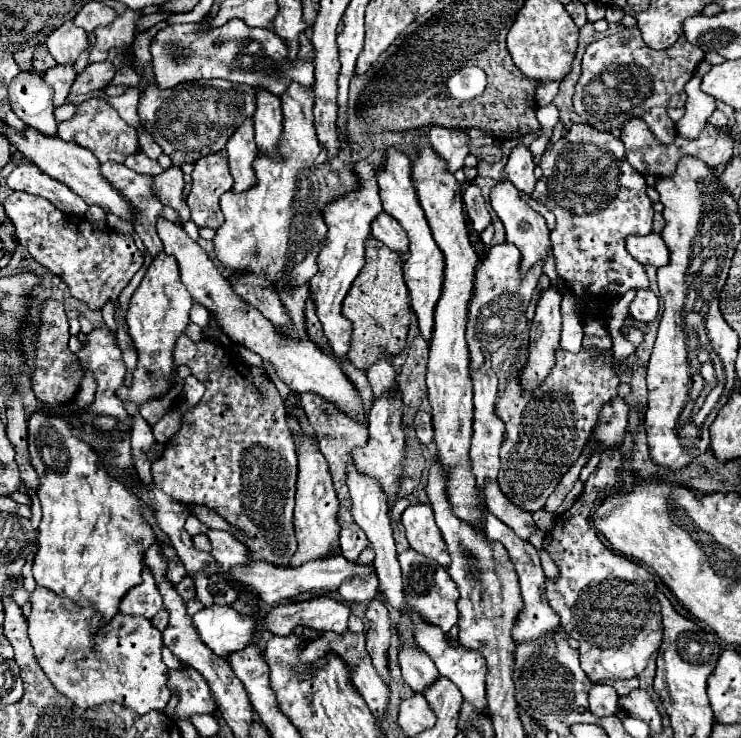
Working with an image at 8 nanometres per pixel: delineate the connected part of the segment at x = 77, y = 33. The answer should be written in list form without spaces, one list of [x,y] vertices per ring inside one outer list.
[[[68,21],[46,39],[46,47],[50,55],[56,59],[56,63],[76,61],[82,49],[88,47],[88,33],[76,27],[72,21]]]

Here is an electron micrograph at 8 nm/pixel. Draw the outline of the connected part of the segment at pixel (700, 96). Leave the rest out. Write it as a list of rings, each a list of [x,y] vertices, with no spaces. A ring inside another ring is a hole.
[[[692,77],[686,83],[686,93],[688,93],[688,101],[686,101],[686,113],[684,117],[678,121],[676,129],[682,137],[686,139],[696,139],[700,135],[700,131],[704,129],[708,117],[714,113],[716,109],[716,99],[712,95],[706,95],[700,89],[700,79]]]

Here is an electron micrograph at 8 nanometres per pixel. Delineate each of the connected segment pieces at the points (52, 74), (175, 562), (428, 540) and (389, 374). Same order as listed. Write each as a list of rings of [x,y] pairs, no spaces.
[[[74,63],[56,65],[44,73],[44,81],[54,89],[54,103],[56,105],[64,103],[64,99],[70,93],[70,85],[74,83],[74,79],[76,79]]]
[[[164,545],[164,555],[166,555],[166,561],[168,561],[168,579],[172,581],[172,585],[176,585],[186,577],[184,567],[180,565],[180,559],[176,557],[176,553],[172,553],[170,545]]]
[[[422,503],[410,505],[402,513],[400,521],[406,529],[406,539],[414,551],[438,561],[442,567],[450,565],[448,547],[446,547],[442,533],[432,517],[430,505],[422,505]]]
[[[388,357],[372,363],[368,369],[368,381],[372,385],[372,391],[374,395],[380,395],[380,393],[386,393],[388,389],[392,389],[392,385],[396,385],[396,371],[390,363]]]

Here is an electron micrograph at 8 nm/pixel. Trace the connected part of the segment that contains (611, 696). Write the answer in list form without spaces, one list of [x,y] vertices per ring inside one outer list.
[[[594,685],[590,689],[590,711],[598,717],[614,715],[618,709],[618,693],[608,685]]]

